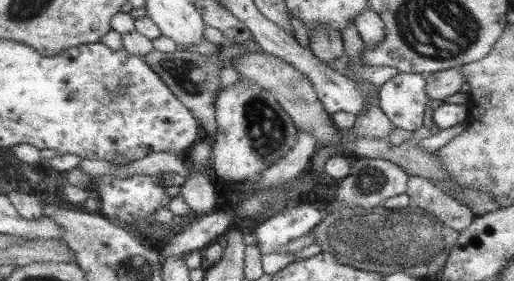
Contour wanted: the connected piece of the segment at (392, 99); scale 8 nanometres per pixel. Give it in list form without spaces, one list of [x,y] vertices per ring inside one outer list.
[[[401,73],[392,79],[392,82],[381,86],[381,107],[398,128],[409,132],[418,131],[425,126],[427,117],[428,103],[431,97],[427,93],[427,77],[418,73]]]

